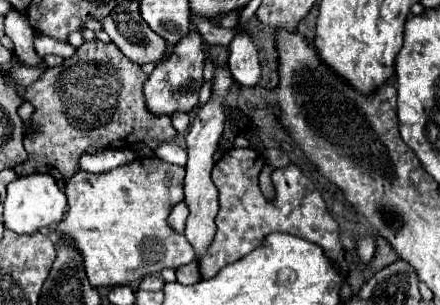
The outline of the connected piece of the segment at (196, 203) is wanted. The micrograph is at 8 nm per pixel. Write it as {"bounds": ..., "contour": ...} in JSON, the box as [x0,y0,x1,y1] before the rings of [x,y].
{"bounds":[183,47,233,261],"contour":[[[209,47],[209,59],[213,59],[217,63],[215,77],[213,77],[213,99],[197,111],[197,115],[189,127],[189,135],[186,137],[188,159],[185,167],[185,203],[189,205],[191,213],[187,217],[183,235],[191,243],[197,261],[201,259],[201,255],[205,255],[205,251],[209,249],[209,245],[215,237],[215,221],[213,219],[217,215],[217,189],[211,181],[211,172],[215,164],[213,156],[219,147],[219,137],[221,137],[223,125],[225,125],[223,99],[233,83],[233,77],[227,69],[227,49],[225,47]]]}

